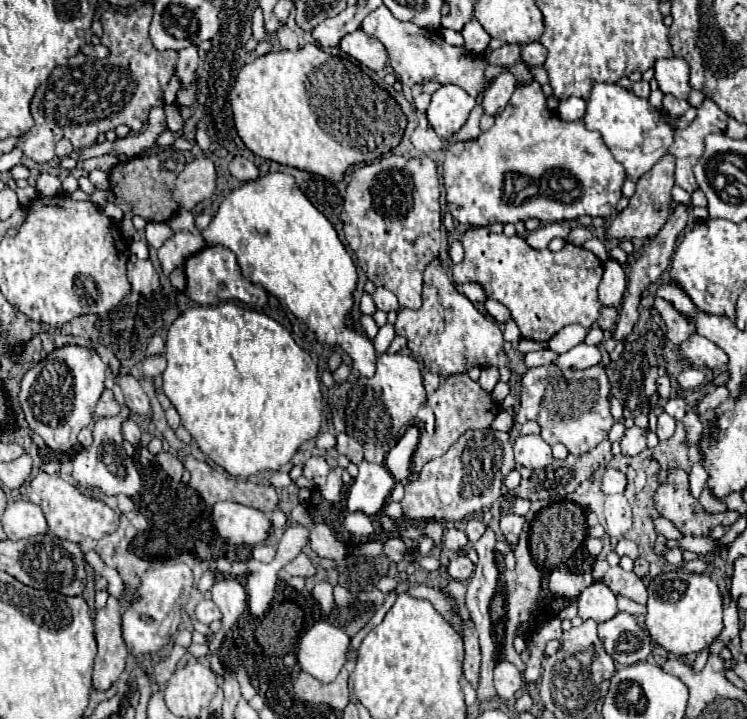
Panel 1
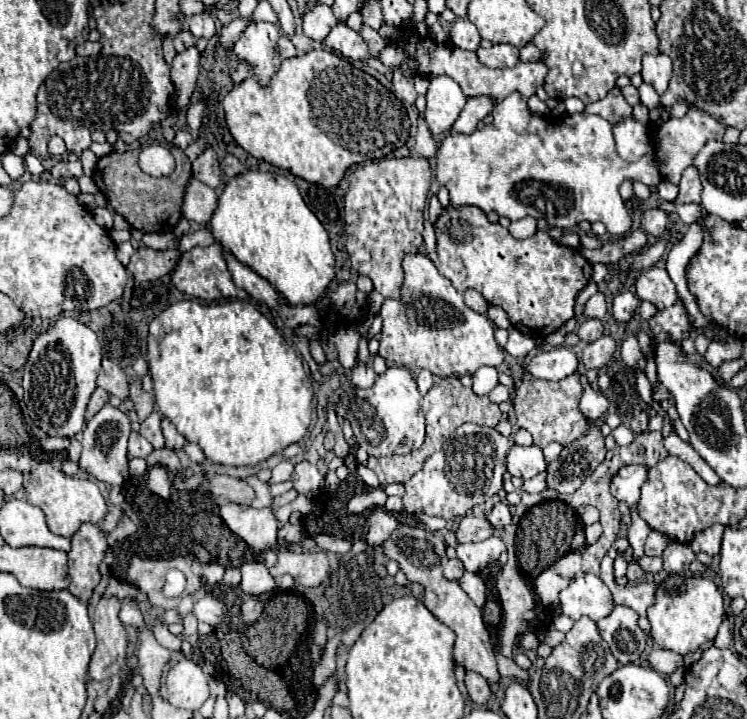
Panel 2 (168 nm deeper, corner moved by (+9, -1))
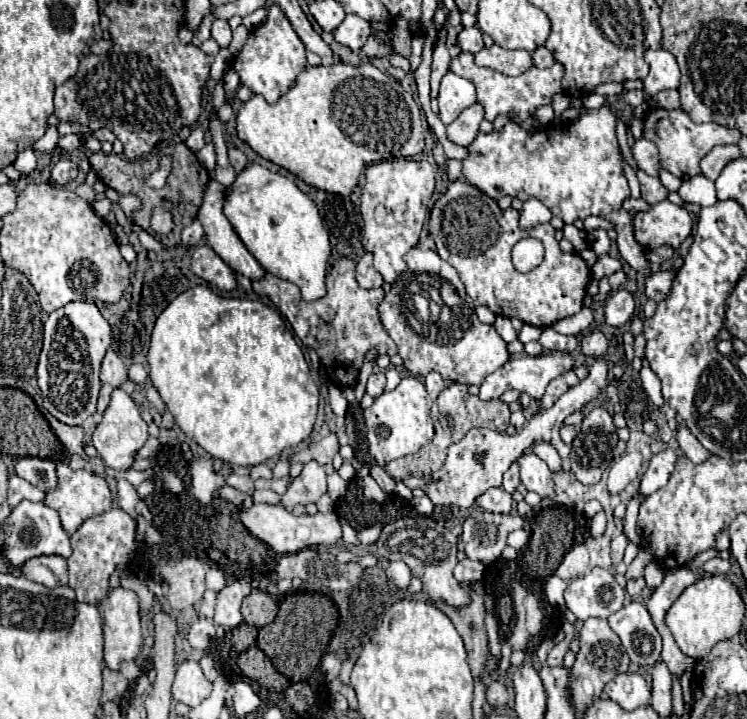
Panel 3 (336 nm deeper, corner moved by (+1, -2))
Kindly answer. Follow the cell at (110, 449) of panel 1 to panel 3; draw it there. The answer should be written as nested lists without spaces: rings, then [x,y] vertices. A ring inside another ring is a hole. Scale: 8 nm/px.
[[[114,389],[110,405],[104,411],[102,421],[98,423],[98,427],[92,433],[92,445],[96,447],[104,465],[112,467],[116,471],[130,469],[134,463],[136,451],[146,443],[146,439],[148,439],[148,425],[140,417],[140,409],[136,407],[136,403],[132,401],[130,395],[126,395],[122,389]]]

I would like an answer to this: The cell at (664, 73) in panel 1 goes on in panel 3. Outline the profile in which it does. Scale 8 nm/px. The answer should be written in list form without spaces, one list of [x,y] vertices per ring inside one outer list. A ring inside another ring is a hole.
[[[648,49],[644,53],[646,63],[650,65],[650,73],[644,79],[644,91],[648,95],[656,95],[664,89],[676,89],[680,83],[680,69],[676,63],[676,57],[666,51],[666,49],[658,49],[652,51]]]

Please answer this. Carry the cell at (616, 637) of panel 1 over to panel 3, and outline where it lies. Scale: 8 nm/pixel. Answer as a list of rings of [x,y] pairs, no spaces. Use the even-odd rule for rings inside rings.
[[[628,603],[608,617],[608,625],[620,637],[632,663],[652,667],[660,659],[662,639],[642,603]]]

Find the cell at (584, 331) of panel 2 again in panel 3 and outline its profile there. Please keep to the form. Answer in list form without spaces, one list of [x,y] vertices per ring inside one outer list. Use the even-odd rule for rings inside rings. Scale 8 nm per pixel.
[[[594,329],[592,333],[588,333],[582,339],[582,351],[588,357],[600,357],[600,355],[604,355],[608,351],[608,339],[606,339],[606,335],[600,329]]]

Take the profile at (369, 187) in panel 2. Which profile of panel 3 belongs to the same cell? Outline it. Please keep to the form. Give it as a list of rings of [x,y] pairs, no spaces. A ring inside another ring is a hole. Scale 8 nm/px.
[[[400,157],[372,163],[366,169],[364,179],[366,183],[360,199],[360,213],[364,219],[362,247],[374,255],[374,269],[384,277],[384,281],[394,285],[396,277],[408,269],[404,255],[418,245],[420,231],[428,215],[428,201],[434,193],[436,173],[428,161]]]

